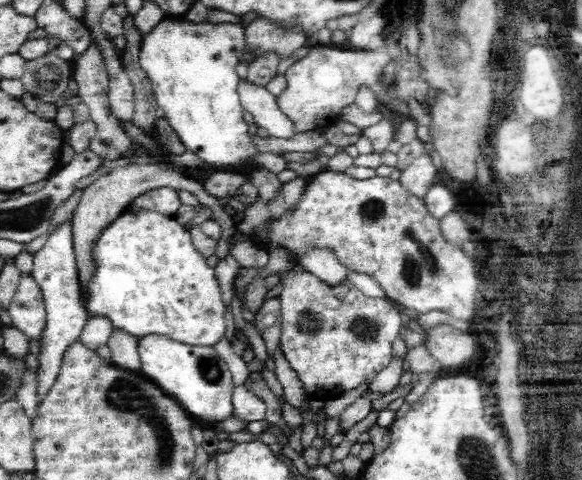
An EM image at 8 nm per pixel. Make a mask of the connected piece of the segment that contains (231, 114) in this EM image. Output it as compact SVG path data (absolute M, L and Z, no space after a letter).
M164 17L158 21L158 25L154 25L152 33L144 35L140 47L139 62L151 81L155 101L164 110L164 117L170 122L170 127L188 151L218 169L244 165L256 153L251 135L248 135L248 124L243 119L244 110L237 92L241 79L236 74L236 64L238 53L244 49L244 45L245 28L241 24L195 23L185 17Z

